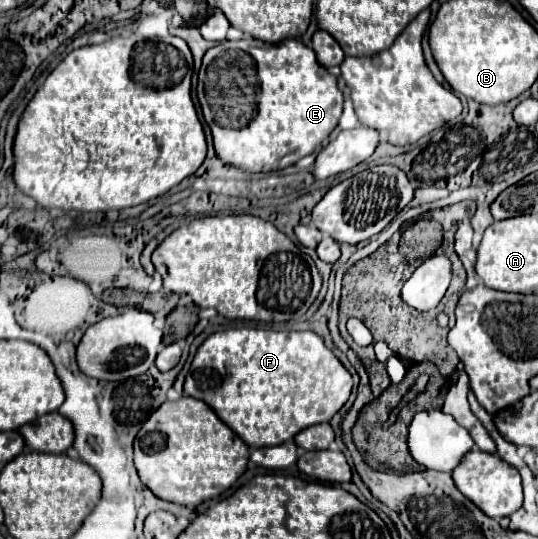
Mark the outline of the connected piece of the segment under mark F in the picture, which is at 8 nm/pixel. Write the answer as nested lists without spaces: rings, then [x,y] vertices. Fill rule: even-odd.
[[[265,325],[230,327],[207,337],[185,379],[185,395],[205,401],[245,443],[251,441],[247,443],[249,447],[281,445],[311,425],[331,421],[331,417],[347,403],[351,391],[351,373],[325,345],[321,335],[313,331],[275,331]]]

